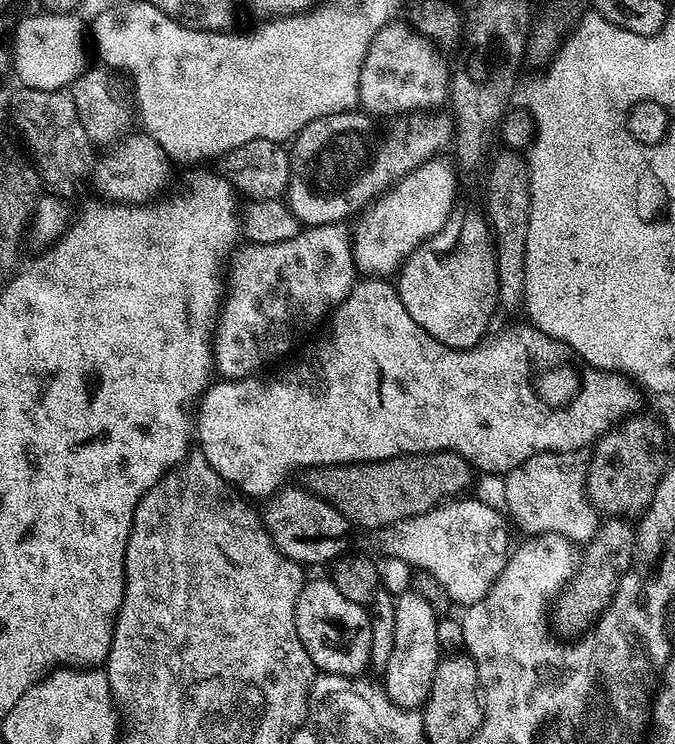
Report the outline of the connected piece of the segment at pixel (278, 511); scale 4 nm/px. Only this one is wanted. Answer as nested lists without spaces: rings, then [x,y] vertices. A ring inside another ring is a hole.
[[[281,486],[267,497],[268,504],[262,508],[262,527],[268,533],[274,546],[295,564],[324,564],[345,555],[350,525],[345,516],[336,508],[318,499],[312,492],[300,486]]]

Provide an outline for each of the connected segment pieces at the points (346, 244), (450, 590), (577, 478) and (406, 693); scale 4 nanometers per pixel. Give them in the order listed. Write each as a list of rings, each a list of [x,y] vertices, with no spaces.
[[[344,222],[305,227],[294,238],[286,238],[286,242],[245,243],[243,247],[237,247],[231,253],[232,265],[228,268],[228,276],[226,272],[226,291],[210,336],[215,371],[220,371],[219,375],[225,380],[247,380],[263,373],[260,371],[267,364],[286,355],[307,332],[314,331],[323,320],[325,323],[329,313],[351,294],[358,283],[354,236]]]
[[[456,498],[422,514],[402,519],[381,529],[381,553],[428,572],[443,589],[449,601],[468,607],[478,603],[492,588],[505,568],[510,552],[506,528],[495,507],[475,498]]]
[[[538,452],[534,458],[522,462],[503,477],[506,486],[504,508],[512,515],[513,522],[528,536],[560,534],[562,538],[572,541],[573,545],[583,546],[596,537],[598,527],[598,514],[592,503],[588,501],[587,477],[588,465],[583,455],[566,452]]]
[[[411,590],[395,597],[395,602],[394,650],[390,650],[390,662],[382,673],[382,687],[397,707],[416,710],[427,700],[434,670],[442,659],[436,629],[438,613],[432,609],[430,602],[426,602],[426,598]]]

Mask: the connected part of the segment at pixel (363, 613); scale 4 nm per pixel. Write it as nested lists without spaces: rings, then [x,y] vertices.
[[[309,579],[300,592],[296,603],[296,629],[306,654],[310,654],[313,665],[321,673],[330,676],[359,677],[363,668],[369,667],[370,618],[365,605],[350,602],[338,591],[331,579]]]

